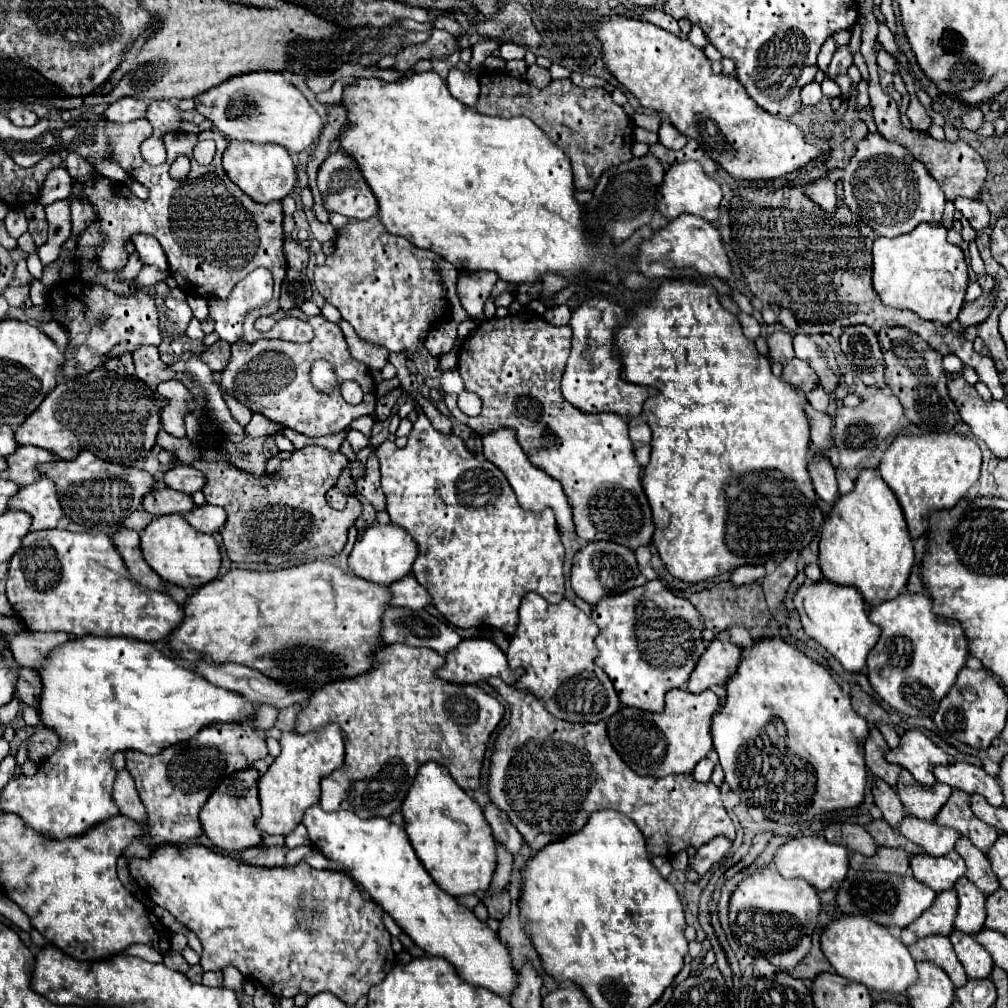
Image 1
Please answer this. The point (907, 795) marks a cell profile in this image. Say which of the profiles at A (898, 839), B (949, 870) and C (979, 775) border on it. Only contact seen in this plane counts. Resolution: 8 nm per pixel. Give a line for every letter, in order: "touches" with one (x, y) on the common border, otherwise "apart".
A: apart
B: apart
C: touches (945, 783)

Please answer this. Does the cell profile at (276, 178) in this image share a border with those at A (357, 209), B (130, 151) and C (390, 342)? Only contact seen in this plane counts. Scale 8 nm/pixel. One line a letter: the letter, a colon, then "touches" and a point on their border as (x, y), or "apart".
A: apart
B: touches (238, 185)
C: apart

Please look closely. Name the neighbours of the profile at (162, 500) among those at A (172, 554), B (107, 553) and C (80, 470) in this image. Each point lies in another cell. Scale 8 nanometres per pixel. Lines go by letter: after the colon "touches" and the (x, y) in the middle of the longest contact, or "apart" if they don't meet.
A: touches (169, 513)
B: apart
C: touches (144, 497)

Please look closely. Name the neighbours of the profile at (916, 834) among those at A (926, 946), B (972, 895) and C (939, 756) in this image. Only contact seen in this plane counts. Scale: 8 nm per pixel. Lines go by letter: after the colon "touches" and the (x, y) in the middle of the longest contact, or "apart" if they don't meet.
A: apart
B: apart
C: apart

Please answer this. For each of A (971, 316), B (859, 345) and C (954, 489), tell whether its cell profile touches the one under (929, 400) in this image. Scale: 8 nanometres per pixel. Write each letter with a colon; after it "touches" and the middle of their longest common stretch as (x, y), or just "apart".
A: apart
B: touches (882, 357)
C: touches (935, 432)

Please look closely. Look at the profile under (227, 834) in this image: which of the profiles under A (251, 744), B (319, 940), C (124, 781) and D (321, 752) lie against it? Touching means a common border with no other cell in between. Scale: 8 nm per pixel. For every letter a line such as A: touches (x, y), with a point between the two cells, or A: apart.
A: touches (212, 793)
B: touches (217, 849)
C: apart
D: touches (260, 806)

